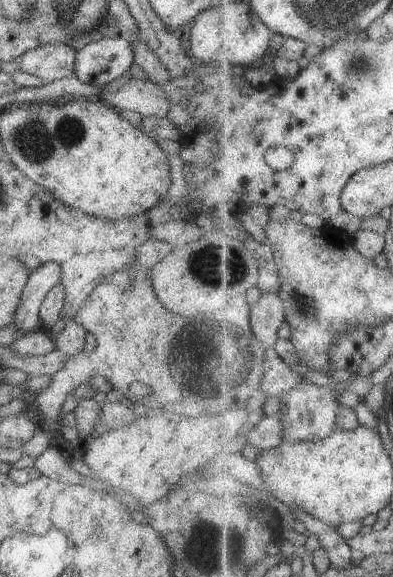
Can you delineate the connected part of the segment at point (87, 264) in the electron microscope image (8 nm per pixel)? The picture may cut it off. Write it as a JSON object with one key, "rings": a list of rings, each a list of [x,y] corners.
{"rings":[[[107,250],[93,254],[79,254],[61,264],[61,282],[66,291],[60,319],[75,320],[78,309],[89,299],[92,289],[106,273],[116,272],[132,264],[136,251]]]}

